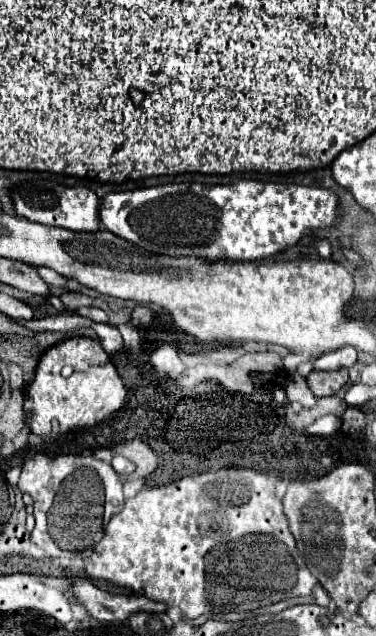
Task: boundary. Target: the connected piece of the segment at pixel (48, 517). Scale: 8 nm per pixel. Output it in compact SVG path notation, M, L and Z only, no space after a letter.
M35 455L33 459L25 461L21 469L21 477L17 483L21 493L27 493L33 497L35 507L35 529L31 533L31 541L45 549L49 555L55 555L55 549L71 551L71 553L83 553L91 547L95 547L101 537L105 535L105 527L113 513L121 511L125 499L123 499L123 481L115 473L115 469L109 463L103 463L91 455L57 455L55 459L47 455Z

